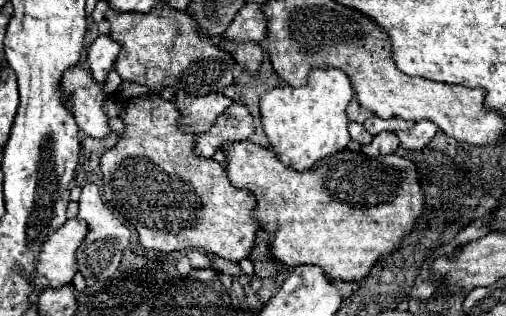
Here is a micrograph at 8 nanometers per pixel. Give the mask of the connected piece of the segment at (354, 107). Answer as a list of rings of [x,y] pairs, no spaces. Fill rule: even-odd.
[[[350,100],[348,108],[346,108],[346,114],[348,114],[348,120],[352,120],[352,122],[360,122],[360,124],[372,116],[372,112],[364,110],[356,100]]]

